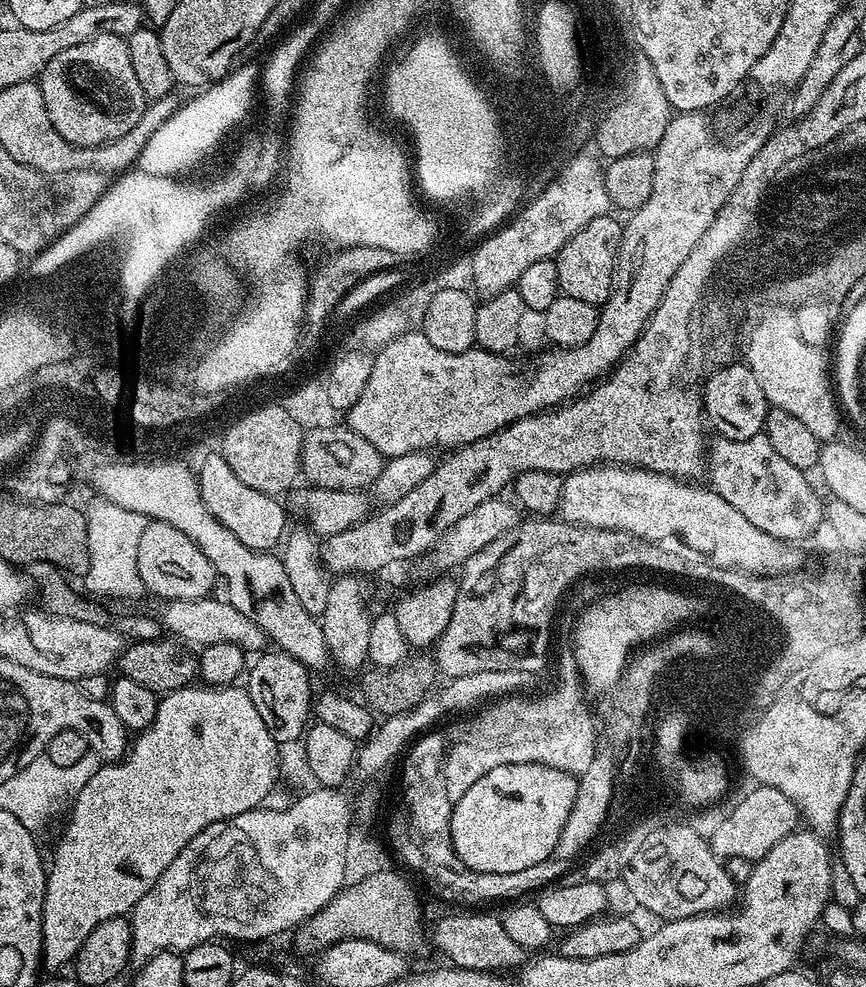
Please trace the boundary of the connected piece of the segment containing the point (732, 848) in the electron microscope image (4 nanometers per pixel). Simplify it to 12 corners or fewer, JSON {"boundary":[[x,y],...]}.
{"boundary":[[752,789],[717,822],[712,852],[761,860],[797,831],[782,790]]}

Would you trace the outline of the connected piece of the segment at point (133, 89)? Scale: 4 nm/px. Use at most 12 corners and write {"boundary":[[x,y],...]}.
{"boundary":[[99,32],[54,54],[38,83],[79,148],[142,118],[127,39]]}

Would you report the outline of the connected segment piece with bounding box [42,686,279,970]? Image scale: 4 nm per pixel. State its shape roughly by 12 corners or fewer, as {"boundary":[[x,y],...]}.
{"boundary":[[187,686],[71,801],[42,964],[71,965],[203,828],[259,808],[278,740]]}

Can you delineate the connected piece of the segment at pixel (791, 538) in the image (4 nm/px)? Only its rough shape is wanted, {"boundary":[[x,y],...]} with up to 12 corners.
{"boundary":[[763,434],[716,438],[711,487],[785,542],[807,541],[824,503]]}

